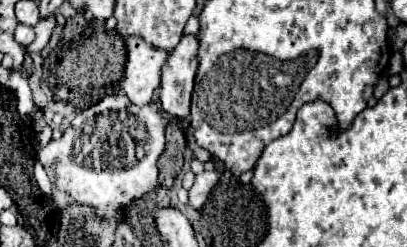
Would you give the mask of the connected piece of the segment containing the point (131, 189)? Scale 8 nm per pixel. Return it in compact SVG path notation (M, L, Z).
M124 94L104 96L98 104L80 112L64 130L62 138L58 140L58 160L56 160L56 172L54 172L56 186L68 192L74 202L94 206L98 210L98 216L102 218L116 216L132 200L138 200L156 188L156 180L158 180L156 162L164 150L166 124L168 120L160 116L150 104L134 106Z

